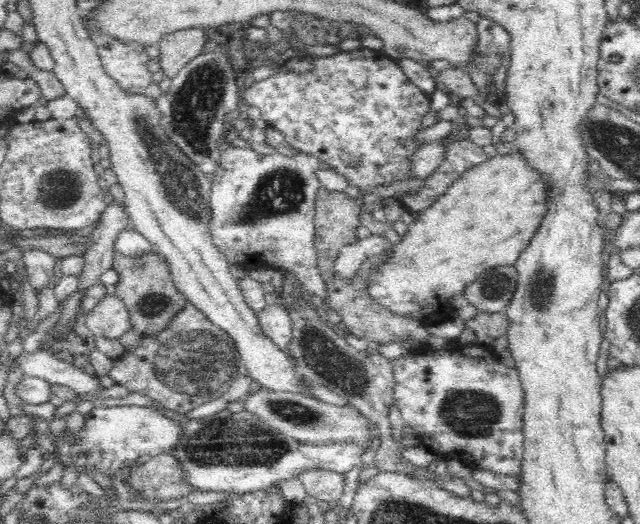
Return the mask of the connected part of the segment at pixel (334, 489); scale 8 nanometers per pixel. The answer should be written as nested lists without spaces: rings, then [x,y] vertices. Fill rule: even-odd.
[[[303,467],[295,476],[303,484],[306,494],[319,500],[335,503],[342,496],[345,486],[344,474],[335,470],[325,470],[323,467]]]

